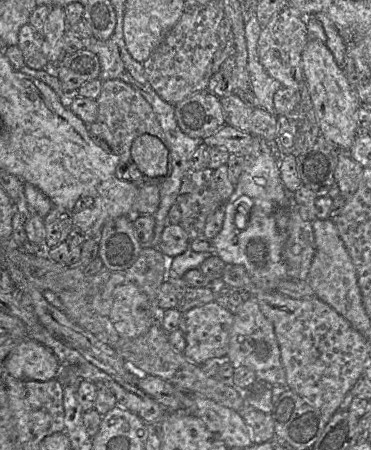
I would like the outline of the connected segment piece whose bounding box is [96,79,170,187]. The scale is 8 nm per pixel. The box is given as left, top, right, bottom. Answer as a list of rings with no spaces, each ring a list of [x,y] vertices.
[[[118,79],[105,80],[102,82],[102,89],[96,99],[96,103],[98,106],[96,122],[100,122],[111,132],[114,139],[113,152],[118,155],[120,159],[116,169],[116,176],[119,179],[129,181],[139,187],[145,183],[156,183],[159,185],[159,181],[163,178],[148,178],[143,176],[137,170],[131,158],[132,143],[137,137],[143,134],[150,134],[159,138],[164,146],[170,149],[152,106],[133,86]]]

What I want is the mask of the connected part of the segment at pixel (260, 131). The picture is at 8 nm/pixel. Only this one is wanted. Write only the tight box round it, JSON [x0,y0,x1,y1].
[220,95,278,142]

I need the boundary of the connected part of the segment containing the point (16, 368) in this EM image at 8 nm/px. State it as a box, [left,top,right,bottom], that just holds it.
[5,339,60,382]

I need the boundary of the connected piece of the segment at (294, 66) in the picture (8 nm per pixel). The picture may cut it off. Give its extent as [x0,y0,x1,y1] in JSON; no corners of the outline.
[257,7,308,92]

